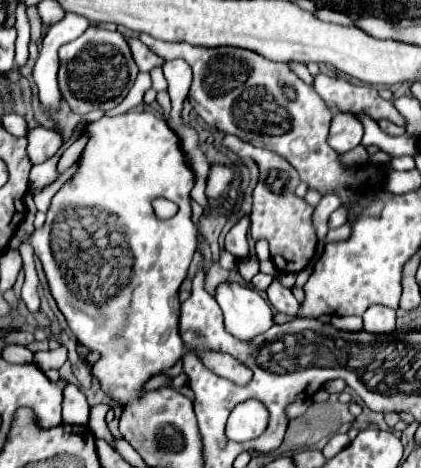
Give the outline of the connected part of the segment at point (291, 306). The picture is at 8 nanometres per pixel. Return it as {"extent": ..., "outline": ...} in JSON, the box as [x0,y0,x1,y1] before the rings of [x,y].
{"extent":[266,275,300,317],"outline":[[[278,275],[274,277],[274,281],[272,281],[270,287],[266,289],[266,293],[268,293],[268,301],[272,303],[272,307],[274,307],[276,311],[286,313],[286,315],[290,315],[290,317],[296,317],[296,315],[298,315],[300,303],[296,301],[292,289],[288,289],[288,287],[284,287],[284,285],[280,283],[280,277],[278,277]]]}

